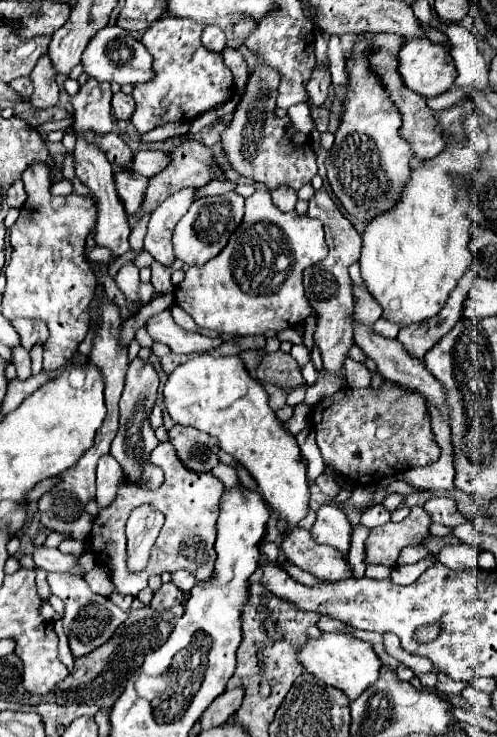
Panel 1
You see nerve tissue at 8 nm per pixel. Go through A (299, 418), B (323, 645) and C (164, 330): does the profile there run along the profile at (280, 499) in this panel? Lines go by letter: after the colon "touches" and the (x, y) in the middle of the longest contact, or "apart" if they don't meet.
A: touches (288, 429)
B: apart
C: touches (202, 352)

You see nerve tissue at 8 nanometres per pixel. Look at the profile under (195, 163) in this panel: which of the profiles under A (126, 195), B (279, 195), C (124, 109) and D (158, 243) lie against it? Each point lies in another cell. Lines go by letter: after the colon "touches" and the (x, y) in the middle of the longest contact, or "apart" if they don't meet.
A: touches (144, 194)
B: apart
C: apart
D: touches (170, 195)

